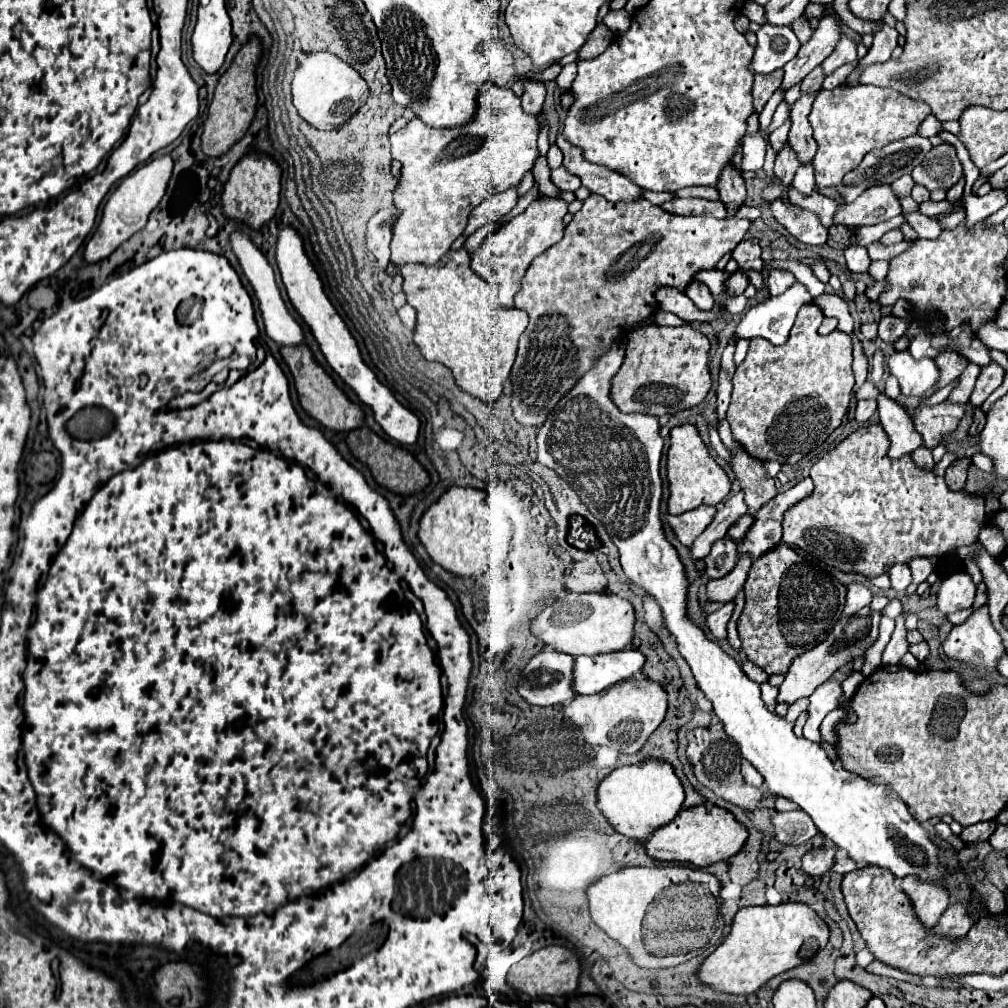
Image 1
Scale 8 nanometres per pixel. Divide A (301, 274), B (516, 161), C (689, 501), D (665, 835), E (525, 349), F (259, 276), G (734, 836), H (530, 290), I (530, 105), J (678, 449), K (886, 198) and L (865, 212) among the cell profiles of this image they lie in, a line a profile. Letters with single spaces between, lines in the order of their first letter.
A
B
C J
D G
E H
F
I
K L

